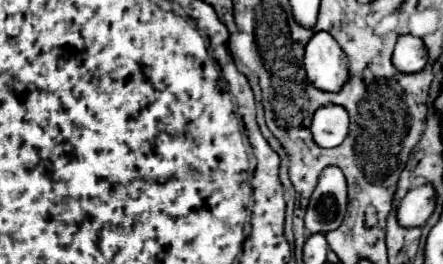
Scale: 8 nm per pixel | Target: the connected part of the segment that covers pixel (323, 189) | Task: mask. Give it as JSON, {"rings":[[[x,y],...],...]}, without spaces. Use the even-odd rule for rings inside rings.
{"rings":[[[338,166],[322,170],[318,186],[306,208],[306,228],[310,234],[326,234],[336,230],[346,214],[346,178]]]}

